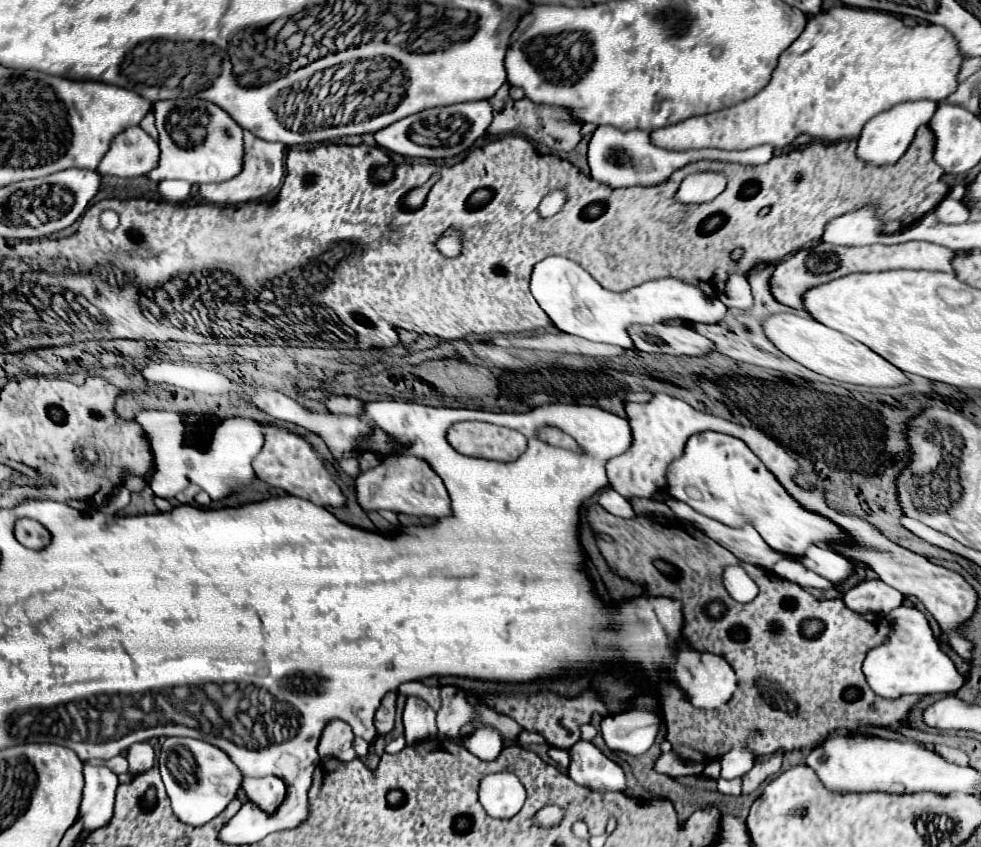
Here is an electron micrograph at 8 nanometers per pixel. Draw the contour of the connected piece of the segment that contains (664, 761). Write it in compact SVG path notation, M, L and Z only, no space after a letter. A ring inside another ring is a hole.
M664 753L658 757L656 761L656 771L664 773L668 777L682 777L682 775L698 775L702 773L704 765L702 763L690 763L684 761L682 757L678 757L676 753Z

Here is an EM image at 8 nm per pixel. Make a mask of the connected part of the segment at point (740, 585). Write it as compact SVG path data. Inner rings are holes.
M734 566L725 568L722 578L729 595L740 603L748 603L758 595L757 586L749 586L749 576L746 573L734 573Z

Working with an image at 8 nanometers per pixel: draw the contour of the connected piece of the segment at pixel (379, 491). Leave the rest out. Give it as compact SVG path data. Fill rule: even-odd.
M386 457L382 465L362 473L356 479L356 493L358 505L364 511L396 511L414 517L432 517L444 519L450 517L452 509L444 507L444 483L442 479L430 469L430 465L416 457Z

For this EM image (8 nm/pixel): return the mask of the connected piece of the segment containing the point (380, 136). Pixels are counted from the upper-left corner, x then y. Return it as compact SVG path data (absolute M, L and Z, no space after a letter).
M472 101L472 103L456 103L448 107L424 109L422 113L414 113L396 121L374 135L376 143L388 151L394 151L404 157L424 157L424 159L446 159L454 157L466 149L470 149L478 137L482 137L492 121L490 101Z

